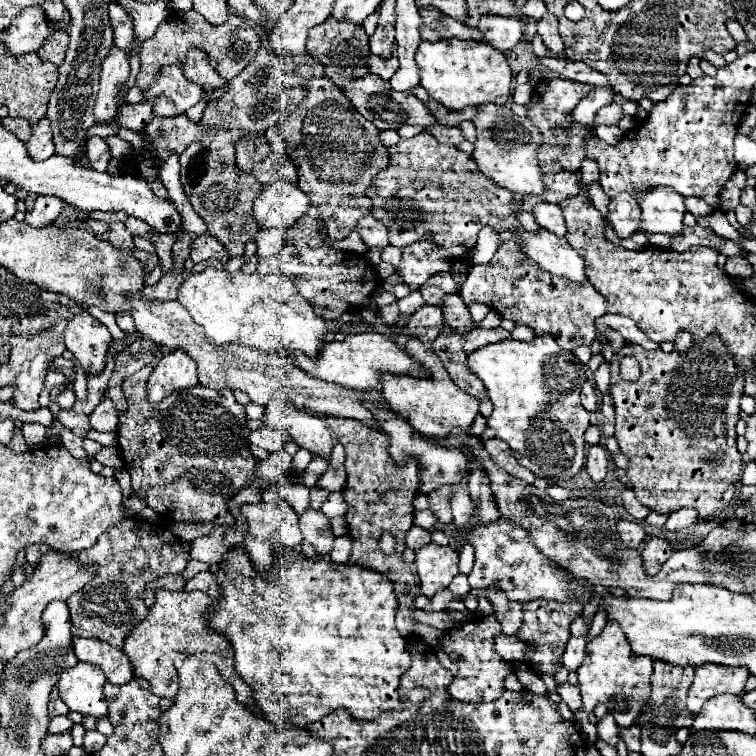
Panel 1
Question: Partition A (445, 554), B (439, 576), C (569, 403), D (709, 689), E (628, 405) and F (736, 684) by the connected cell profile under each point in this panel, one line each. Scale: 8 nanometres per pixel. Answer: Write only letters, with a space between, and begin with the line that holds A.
A B
C
D F
E

